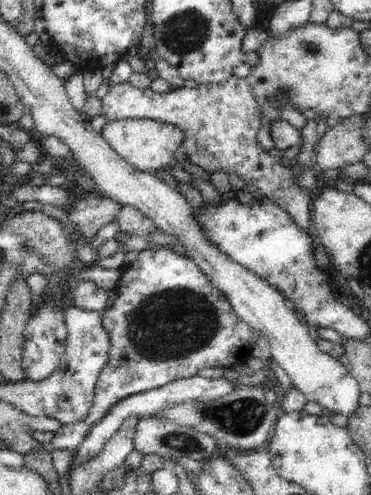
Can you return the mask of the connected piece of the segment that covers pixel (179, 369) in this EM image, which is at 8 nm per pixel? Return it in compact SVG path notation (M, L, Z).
M145 247L122 273L115 289L118 297L114 305L102 312L103 326L110 337L110 357L98 378L89 417L82 422L60 427L50 443L45 445L48 450L76 449L84 441L89 429L121 399L184 377L194 377L204 367L231 367L242 363L251 356L252 347L260 337L256 329L238 317L224 293L202 274L202 270L191 259L170 248Z

